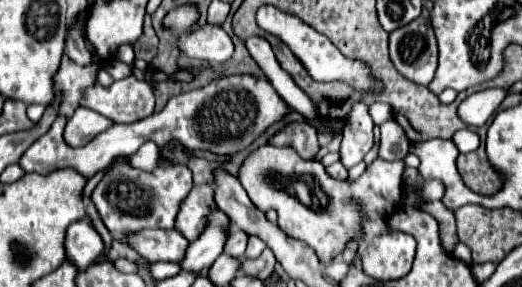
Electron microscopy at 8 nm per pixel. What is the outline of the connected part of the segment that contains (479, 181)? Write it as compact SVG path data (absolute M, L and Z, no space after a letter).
M484 125L475 129L479 135L481 144L477 151L466 155L459 155L457 158L457 168L463 177L463 181L477 193L495 193L499 189L499 177L497 172L487 163L485 157L485 139L488 126Z

